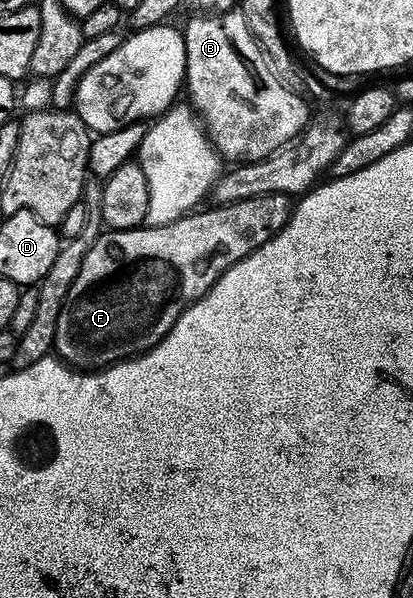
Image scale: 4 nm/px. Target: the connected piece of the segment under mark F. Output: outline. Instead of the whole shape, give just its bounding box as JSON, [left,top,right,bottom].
[53,193,290,371]

